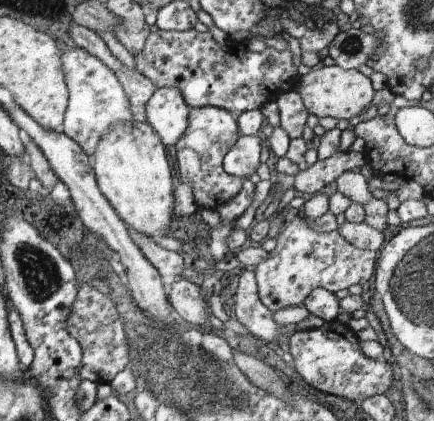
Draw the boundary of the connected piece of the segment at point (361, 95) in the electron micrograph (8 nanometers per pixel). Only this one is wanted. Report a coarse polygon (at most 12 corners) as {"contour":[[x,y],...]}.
{"contour":[[324,66],[301,76],[316,117],[355,121],[374,97],[359,70]]}

